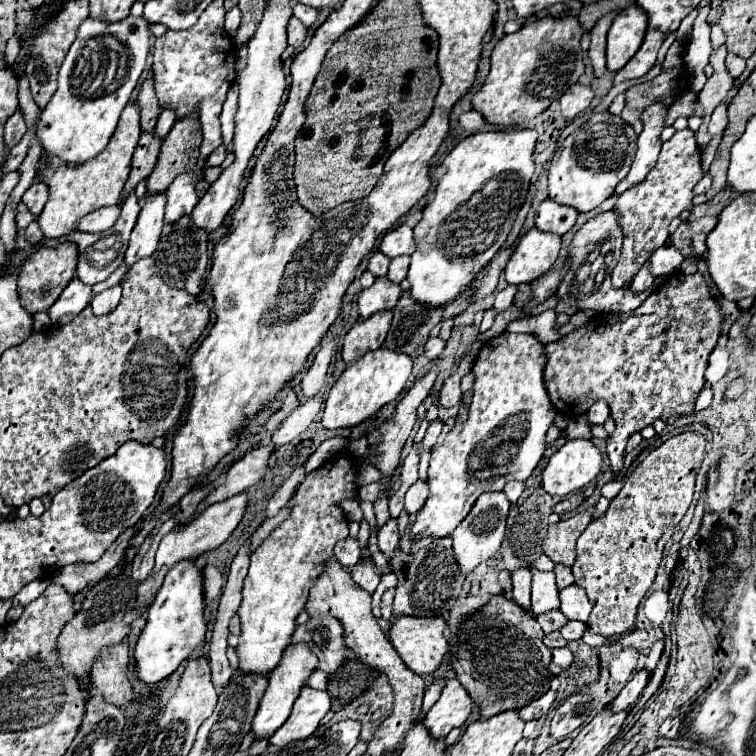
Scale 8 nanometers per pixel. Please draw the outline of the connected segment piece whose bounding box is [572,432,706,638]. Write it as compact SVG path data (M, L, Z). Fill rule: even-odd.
M682 432L654 448L626 476L622 492L610 502L606 514L590 522L578 538L572 572L594 606L588 628L596 634L610 638L634 626L638 604L654 582L664 544L692 502L694 480L704 456L706 438L698 432Z

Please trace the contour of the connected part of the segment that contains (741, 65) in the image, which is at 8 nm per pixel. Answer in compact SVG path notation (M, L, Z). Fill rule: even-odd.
M728 52L728 56L726 56L726 68L732 74L732 78L738 78L744 72L744 68L746 68L746 60Z

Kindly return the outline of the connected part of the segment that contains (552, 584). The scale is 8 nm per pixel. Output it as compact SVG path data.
M534 572L532 576L532 612L542 614L560 608L554 572Z

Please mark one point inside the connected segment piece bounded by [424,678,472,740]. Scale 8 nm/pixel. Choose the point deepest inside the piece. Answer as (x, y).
(453, 707)

